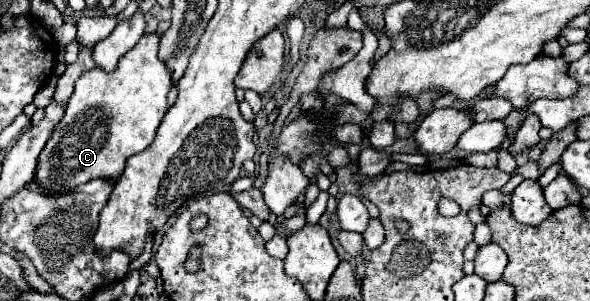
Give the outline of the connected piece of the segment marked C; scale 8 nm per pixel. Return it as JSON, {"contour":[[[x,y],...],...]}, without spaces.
{"contour":[[[156,34],[142,36],[138,44],[122,56],[112,74],[98,68],[82,74],[62,120],[38,156],[36,186],[44,194],[62,196],[96,178],[112,182],[120,178],[124,162],[154,142],[160,120],[168,110],[166,96],[170,88],[172,78],[158,60]]]}

